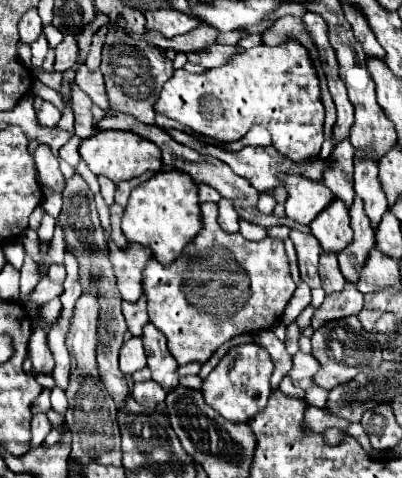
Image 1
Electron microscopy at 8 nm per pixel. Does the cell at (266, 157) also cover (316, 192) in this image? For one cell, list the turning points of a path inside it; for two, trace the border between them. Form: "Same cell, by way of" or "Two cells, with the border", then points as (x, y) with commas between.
Two cells, with the border (281, 187), (281, 181), (277, 178), (279, 172), (302, 174), (310, 179), (321, 182)

